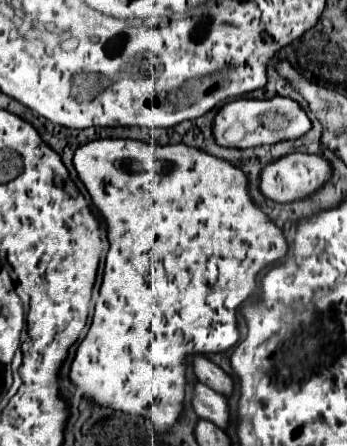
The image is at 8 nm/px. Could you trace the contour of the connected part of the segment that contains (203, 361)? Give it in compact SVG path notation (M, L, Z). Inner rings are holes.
M196 355L192 357L192 371L198 377L200 383L208 383L208 387L212 387L214 391L222 393L222 395L230 395L232 393L232 379L218 367L214 365L206 355Z

